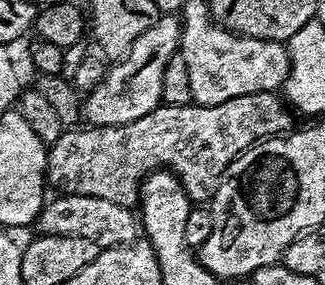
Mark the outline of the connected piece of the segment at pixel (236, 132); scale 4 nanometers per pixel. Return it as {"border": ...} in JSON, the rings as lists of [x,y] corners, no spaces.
{"border":[[[259,92],[230,98],[230,102],[218,106],[161,103],[150,114],[118,126],[72,126],[48,148],[46,180],[65,196],[106,198],[106,202],[135,209],[144,179],[151,172],[167,170],[180,179],[189,200],[208,202],[234,158],[257,140],[293,131],[294,123],[288,112],[292,113],[289,105],[276,92]]]}

